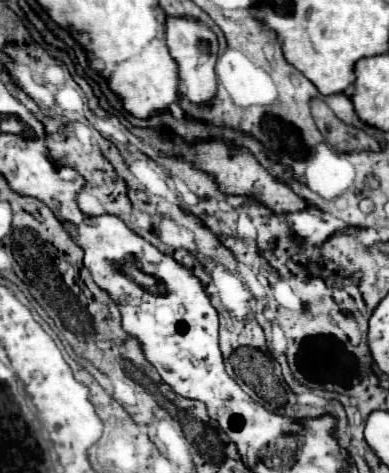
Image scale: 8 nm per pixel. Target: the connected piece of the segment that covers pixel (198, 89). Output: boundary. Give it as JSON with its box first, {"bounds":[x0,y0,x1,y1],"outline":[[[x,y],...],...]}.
{"bounds":[166,18,218,104],"outline":[[[168,18],[166,22],[166,40],[170,54],[178,62],[180,68],[180,88],[182,96],[188,98],[194,104],[206,104],[216,96],[216,54],[218,54],[218,42],[214,32],[204,26],[202,22],[190,20],[190,18]]]}

